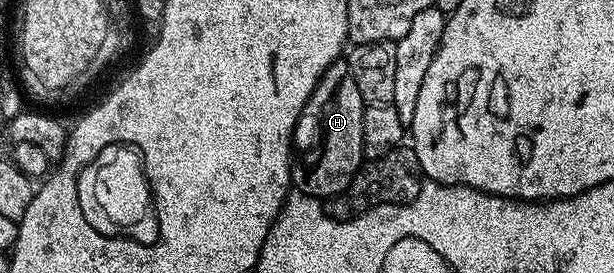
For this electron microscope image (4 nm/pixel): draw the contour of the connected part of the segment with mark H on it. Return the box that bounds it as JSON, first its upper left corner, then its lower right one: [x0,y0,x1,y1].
[293,61,367,201]

